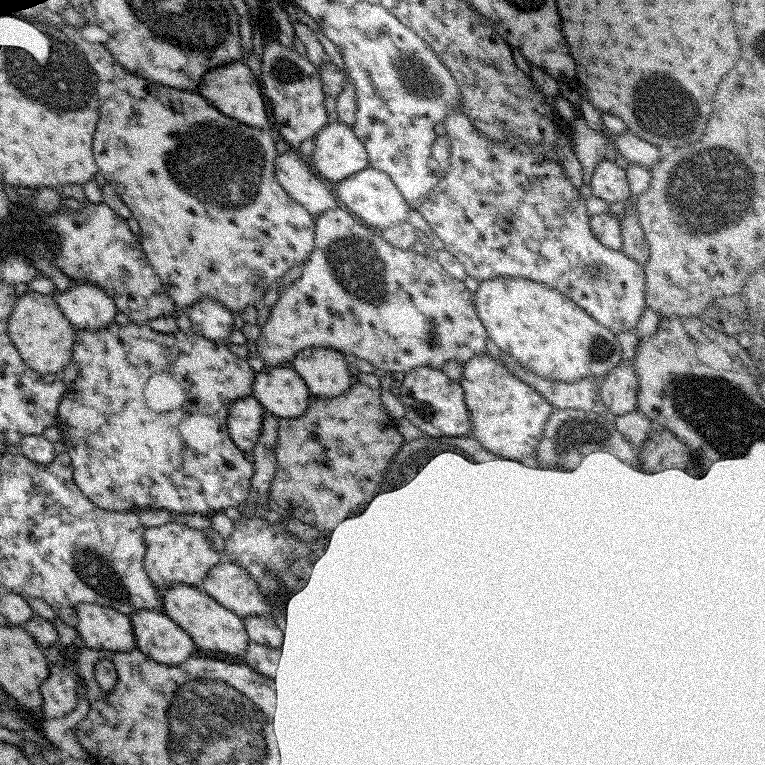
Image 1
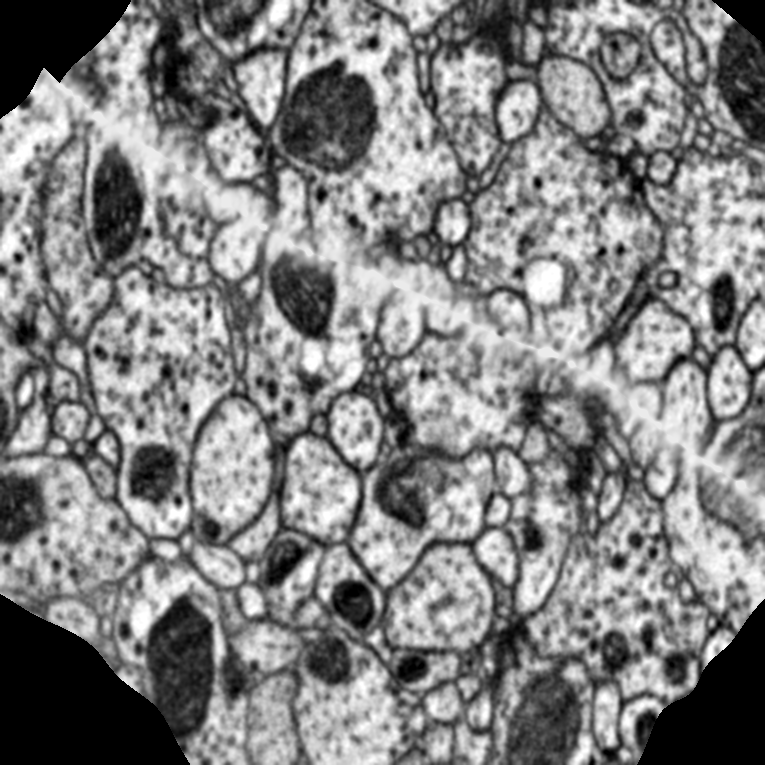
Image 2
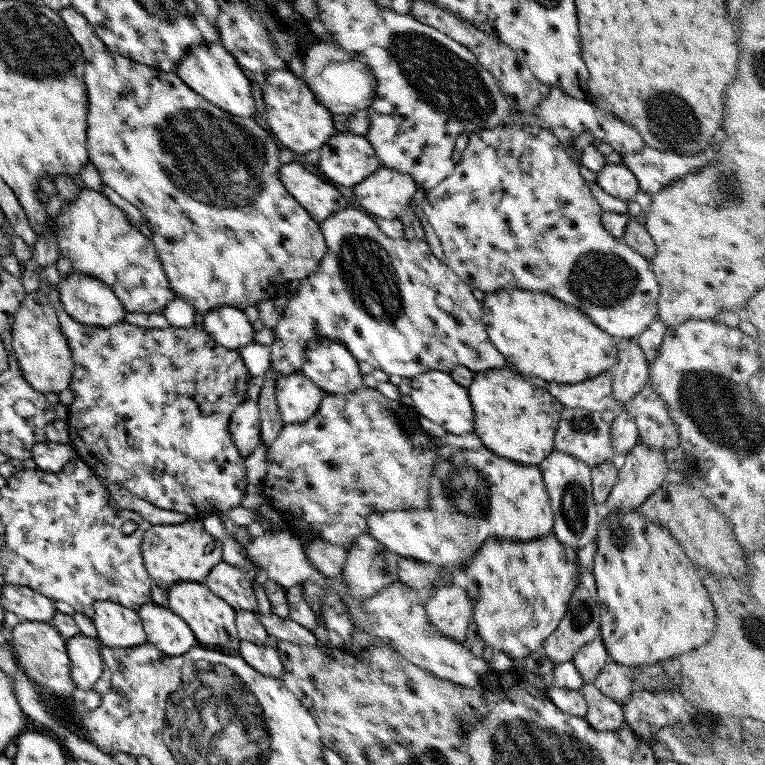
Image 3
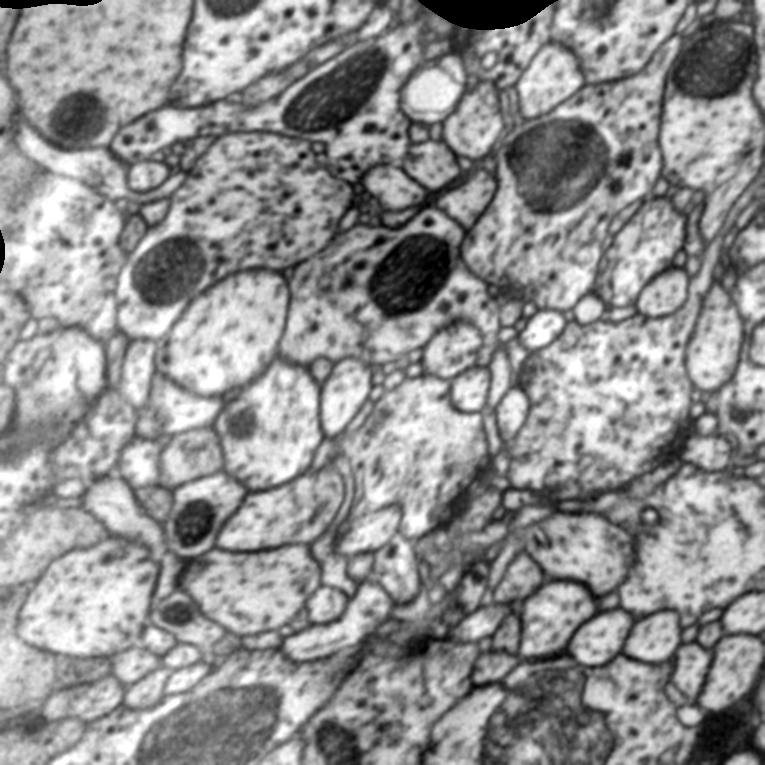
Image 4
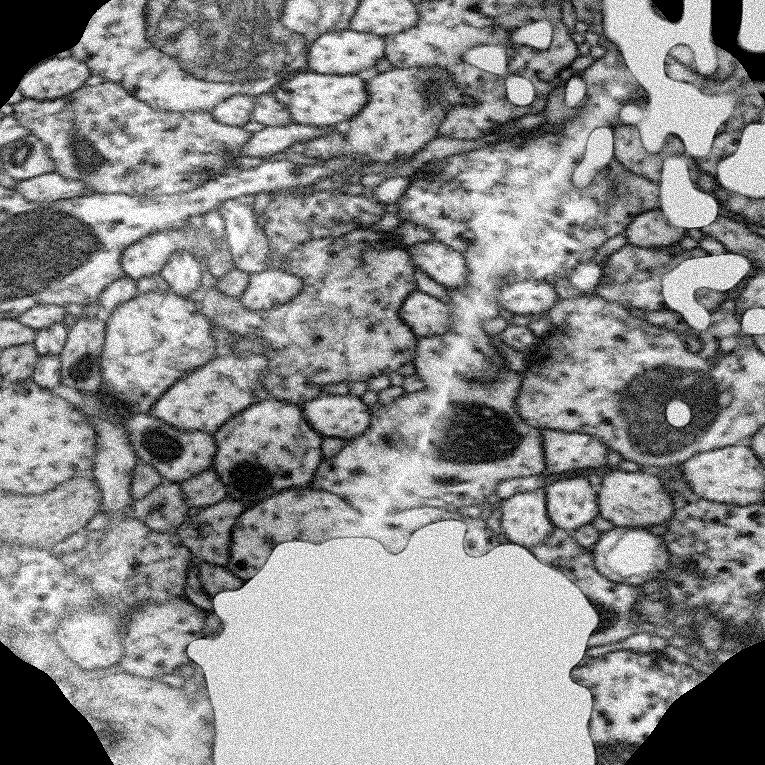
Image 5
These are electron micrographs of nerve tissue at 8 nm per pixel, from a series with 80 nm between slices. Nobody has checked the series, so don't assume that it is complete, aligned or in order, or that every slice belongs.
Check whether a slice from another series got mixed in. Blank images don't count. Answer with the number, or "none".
none

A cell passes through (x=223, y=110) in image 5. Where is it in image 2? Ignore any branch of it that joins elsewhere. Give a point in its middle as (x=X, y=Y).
(x=661, y=477)

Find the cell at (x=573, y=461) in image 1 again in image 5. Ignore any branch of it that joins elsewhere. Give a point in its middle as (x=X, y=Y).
(x=204, y=490)

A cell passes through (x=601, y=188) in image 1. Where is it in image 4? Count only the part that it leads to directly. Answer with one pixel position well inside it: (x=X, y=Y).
(x=146, y=176)

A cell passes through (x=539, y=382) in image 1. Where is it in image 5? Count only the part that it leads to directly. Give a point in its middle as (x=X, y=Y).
(x=205, y=535)

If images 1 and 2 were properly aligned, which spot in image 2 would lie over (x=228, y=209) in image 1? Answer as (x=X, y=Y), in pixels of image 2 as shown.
(x=356, y=158)

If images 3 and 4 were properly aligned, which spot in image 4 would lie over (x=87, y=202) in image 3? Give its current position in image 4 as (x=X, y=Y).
(x=662, y=209)

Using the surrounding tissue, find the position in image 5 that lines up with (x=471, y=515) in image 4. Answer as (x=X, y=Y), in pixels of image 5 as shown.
(x=340, y=216)

